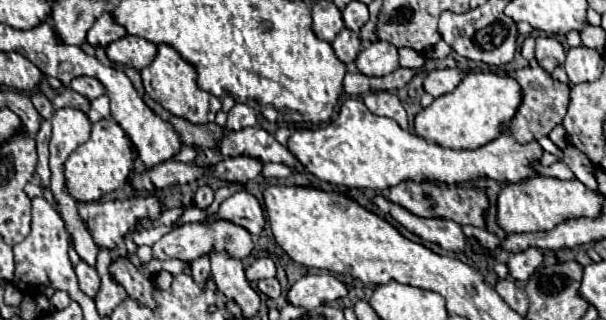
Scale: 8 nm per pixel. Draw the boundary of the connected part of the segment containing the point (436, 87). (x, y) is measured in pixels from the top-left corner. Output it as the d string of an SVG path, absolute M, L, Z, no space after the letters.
M457 67L435 69L427 73L427 77L423 79L423 89L433 97L441 97L445 93L451 93L461 79L463 79L463 73Z

